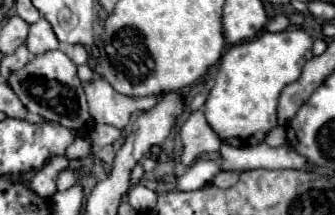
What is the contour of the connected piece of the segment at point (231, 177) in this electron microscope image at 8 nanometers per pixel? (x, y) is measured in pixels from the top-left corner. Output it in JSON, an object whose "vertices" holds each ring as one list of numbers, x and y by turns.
{"vertices":[[221,171,221,173,213,179,213,185,215,185,215,187,221,187,221,189,227,189,227,187,233,187,237,181,239,181,239,173]]}

